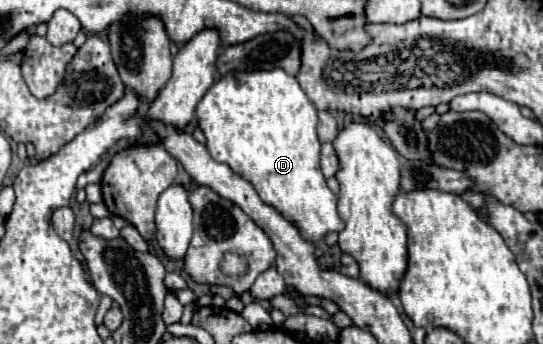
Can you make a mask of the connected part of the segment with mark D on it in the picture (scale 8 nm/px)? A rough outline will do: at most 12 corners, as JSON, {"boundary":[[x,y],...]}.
{"boundary":[[233,70],[195,112],[211,156],[307,240],[341,232],[317,108]]}

